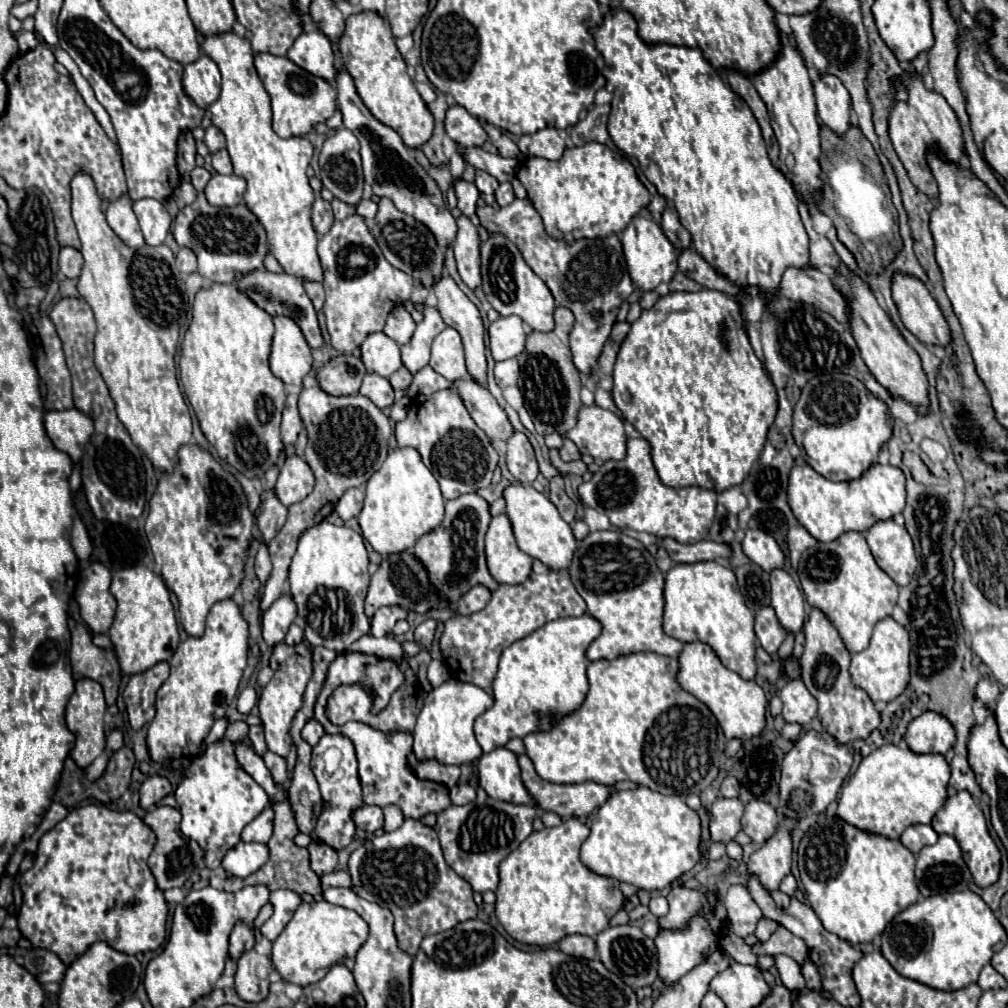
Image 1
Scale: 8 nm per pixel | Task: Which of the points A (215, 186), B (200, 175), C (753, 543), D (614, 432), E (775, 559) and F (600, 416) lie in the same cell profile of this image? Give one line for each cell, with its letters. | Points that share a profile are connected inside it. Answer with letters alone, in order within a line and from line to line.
A
B
C E
D F

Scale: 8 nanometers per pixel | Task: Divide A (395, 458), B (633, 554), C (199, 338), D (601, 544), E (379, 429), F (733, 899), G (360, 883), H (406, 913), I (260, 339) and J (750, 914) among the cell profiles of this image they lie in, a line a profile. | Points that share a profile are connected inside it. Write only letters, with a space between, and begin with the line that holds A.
A
B D
C I
E
F J
G H

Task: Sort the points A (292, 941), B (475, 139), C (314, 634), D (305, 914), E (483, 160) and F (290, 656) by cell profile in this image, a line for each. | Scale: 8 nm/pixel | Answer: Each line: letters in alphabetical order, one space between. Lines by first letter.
A D
B
C
E
F

